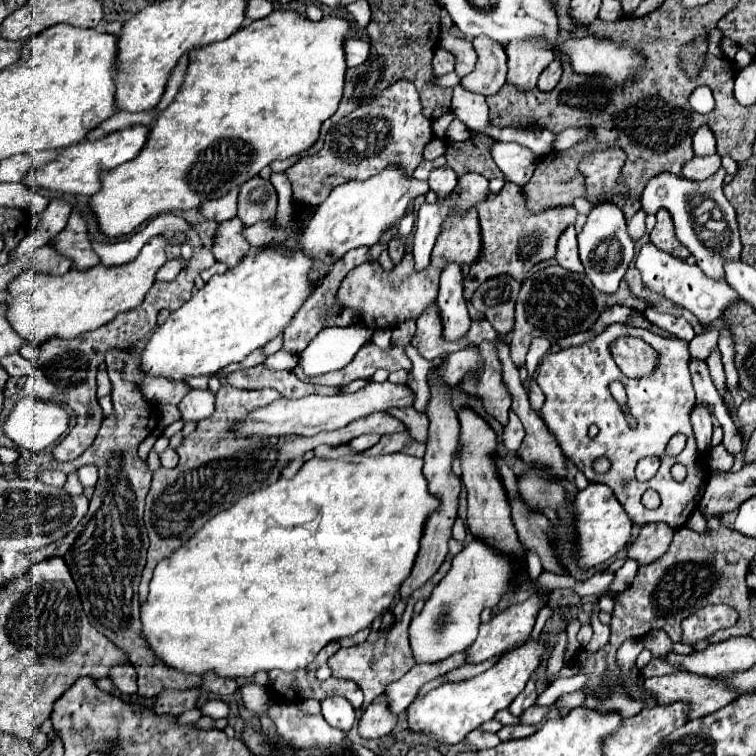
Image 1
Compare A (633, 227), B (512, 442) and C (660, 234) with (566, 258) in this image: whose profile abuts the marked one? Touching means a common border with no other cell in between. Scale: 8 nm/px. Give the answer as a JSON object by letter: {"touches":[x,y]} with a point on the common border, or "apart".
{"A":"apart","B":"apart","C":"apart"}

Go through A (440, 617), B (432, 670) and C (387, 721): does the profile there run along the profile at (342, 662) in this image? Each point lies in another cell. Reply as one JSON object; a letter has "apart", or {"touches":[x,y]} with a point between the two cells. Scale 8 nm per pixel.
{"A":{"touches":[409,641]},"B":{"touches":[398,679]},"C":{"touches":[372,701]}}

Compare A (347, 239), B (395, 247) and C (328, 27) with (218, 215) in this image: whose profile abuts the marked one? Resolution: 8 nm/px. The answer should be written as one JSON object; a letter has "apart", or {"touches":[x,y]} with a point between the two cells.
{"A":"apart","B":"apart","C":{"touches":[218,198]}}

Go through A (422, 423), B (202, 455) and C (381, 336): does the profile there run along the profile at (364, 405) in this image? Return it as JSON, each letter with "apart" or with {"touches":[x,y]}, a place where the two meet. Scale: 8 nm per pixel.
{"A":{"touches":[398,407]},"B":{"touches":[292,434]},"C":"apart"}

